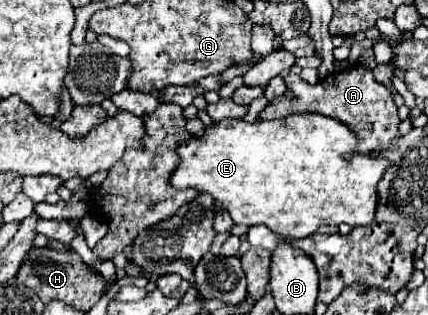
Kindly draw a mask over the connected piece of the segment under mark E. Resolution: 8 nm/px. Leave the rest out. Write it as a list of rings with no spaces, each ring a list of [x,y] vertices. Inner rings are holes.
[[[291,114],[287,120],[273,122],[245,122],[221,120],[205,128],[205,138],[193,138],[177,148],[181,164],[171,176],[171,184],[179,190],[195,188],[215,198],[215,208],[225,208],[235,224],[255,226],[265,224],[279,236],[305,238],[311,236],[319,224],[349,224],[351,228],[369,226],[377,210],[377,182],[389,168],[389,160],[373,156],[373,152],[357,152],[359,136],[341,120],[321,114]],[[351,154],[347,160],[345,156]]]

